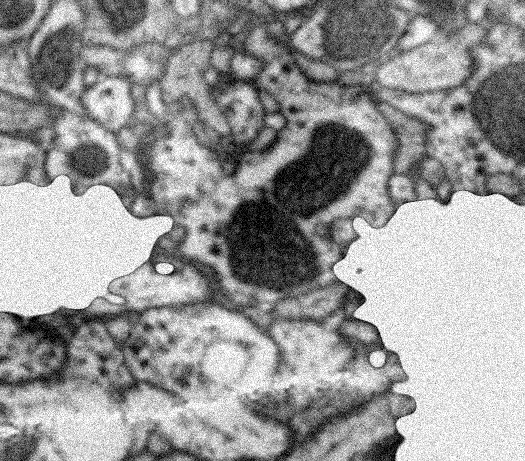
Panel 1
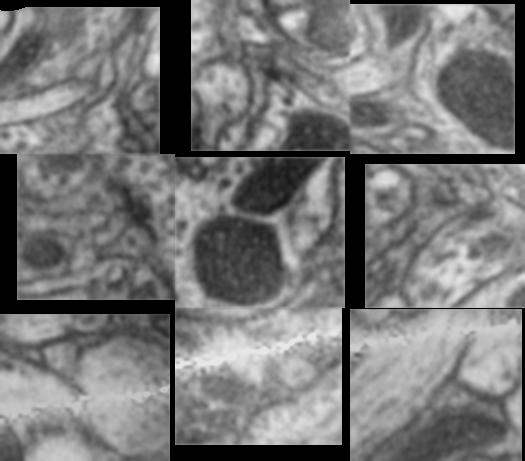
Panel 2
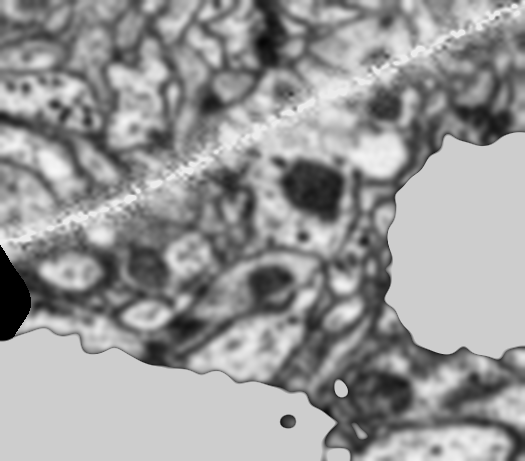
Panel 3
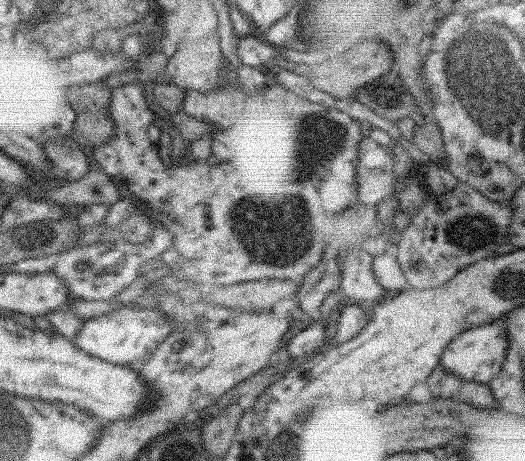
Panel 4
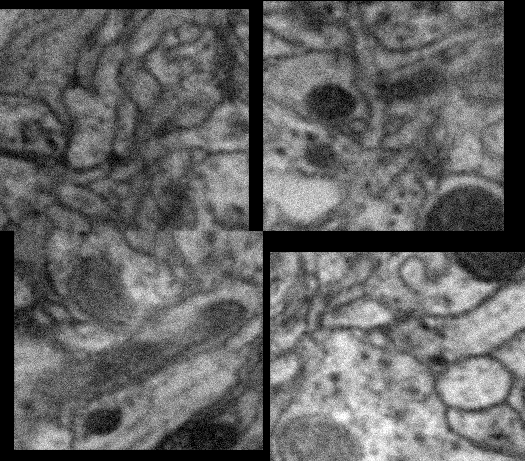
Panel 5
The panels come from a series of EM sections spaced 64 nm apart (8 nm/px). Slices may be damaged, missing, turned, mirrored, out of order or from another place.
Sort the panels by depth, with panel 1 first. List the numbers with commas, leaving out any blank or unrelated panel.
1, 2, 4, 3, 5

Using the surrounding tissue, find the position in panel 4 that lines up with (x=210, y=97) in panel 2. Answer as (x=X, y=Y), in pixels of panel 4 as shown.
(x=206, y=118)

